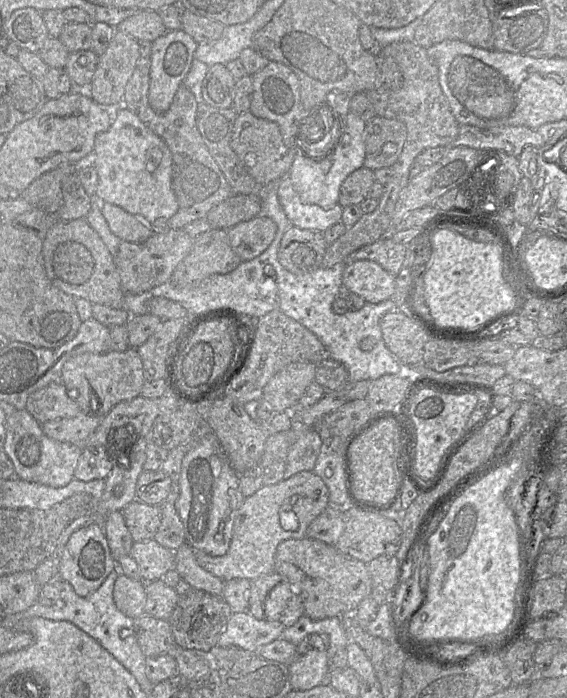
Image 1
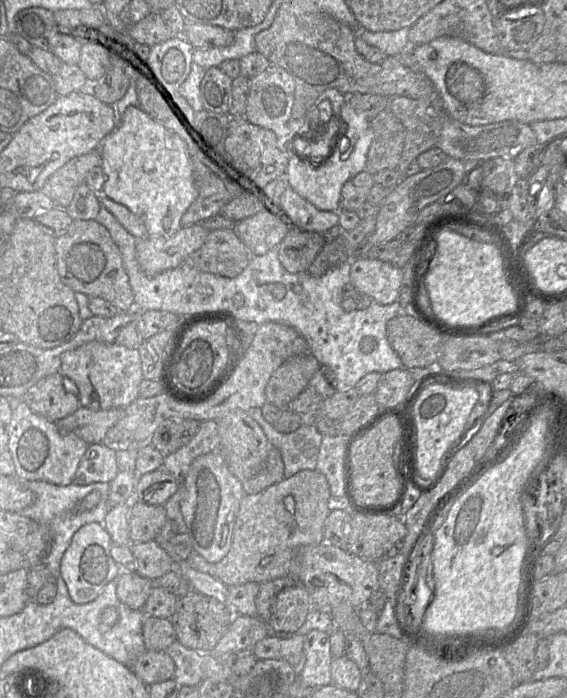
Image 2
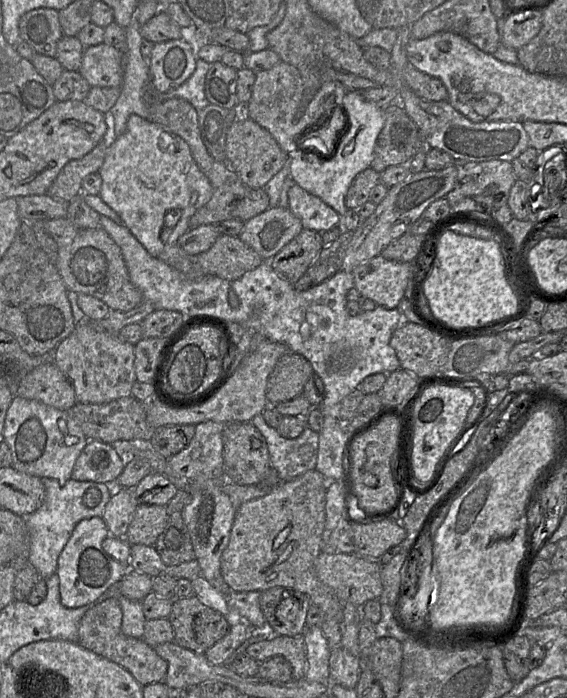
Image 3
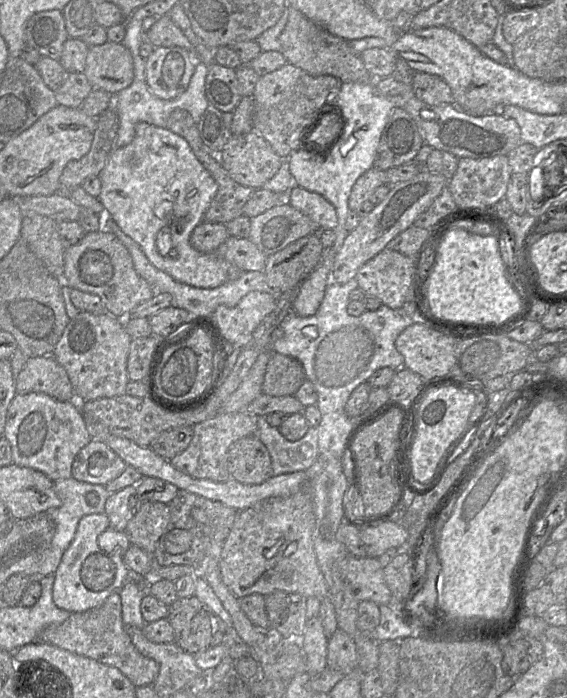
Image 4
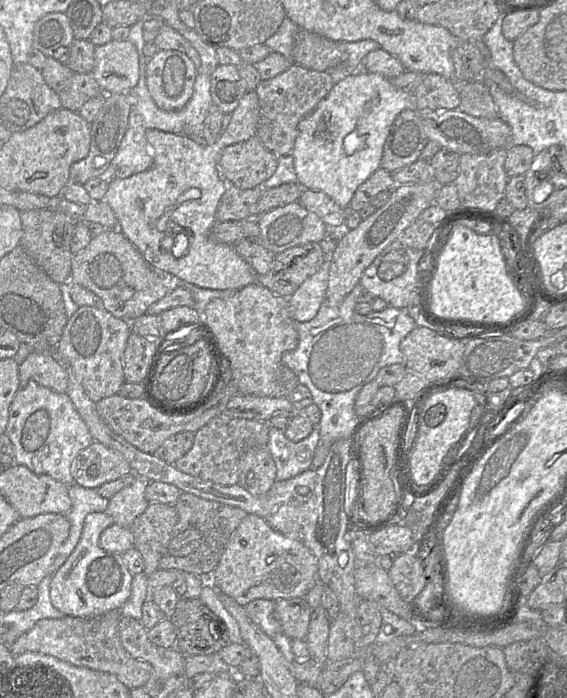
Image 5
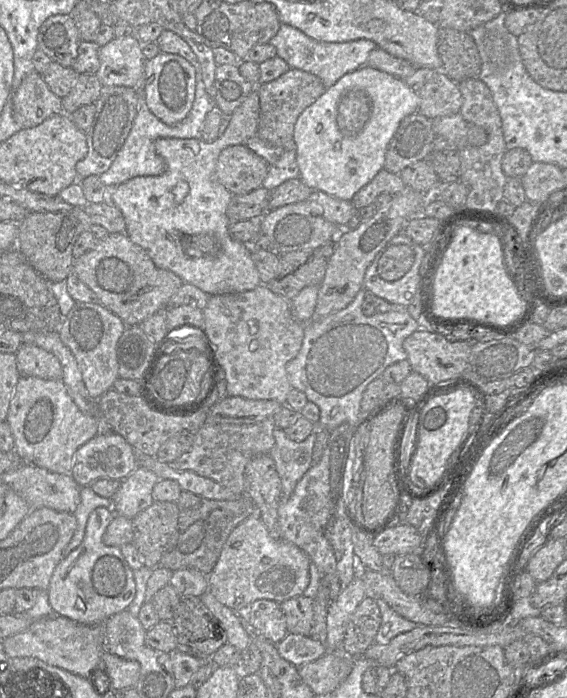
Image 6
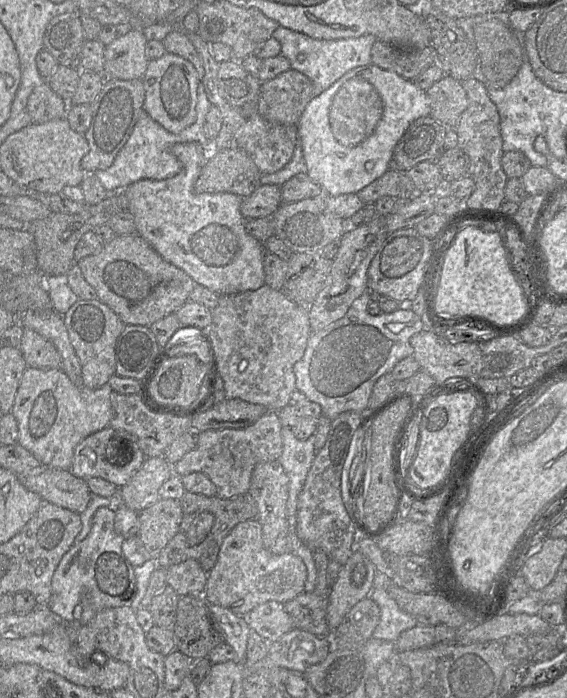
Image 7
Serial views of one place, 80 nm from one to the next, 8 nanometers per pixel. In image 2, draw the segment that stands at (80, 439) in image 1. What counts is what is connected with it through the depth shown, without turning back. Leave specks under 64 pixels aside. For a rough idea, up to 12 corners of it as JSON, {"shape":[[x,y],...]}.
{"shape":[[79,407],[56,422],[62,434],[103,443],[124,408]]}

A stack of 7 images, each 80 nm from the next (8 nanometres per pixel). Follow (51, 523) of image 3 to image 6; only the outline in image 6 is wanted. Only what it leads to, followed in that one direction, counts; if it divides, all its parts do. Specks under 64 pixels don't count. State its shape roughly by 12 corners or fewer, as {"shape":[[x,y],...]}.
{"shape":[[90,486],[80,489],[80,503],[73,513],[75,533],[66,552],[78,547],[85,536],[90,514],[113,507],[112,499],[97,495]]}

